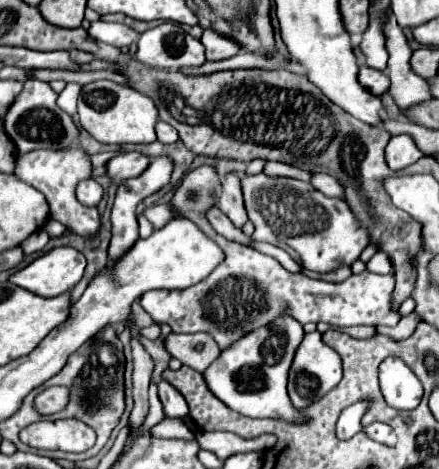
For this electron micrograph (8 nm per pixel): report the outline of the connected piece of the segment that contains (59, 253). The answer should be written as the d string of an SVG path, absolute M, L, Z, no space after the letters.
M69 246L53 248L49 254L33 260L29 266L9 276L9 282L23 286L39 296L59 296L73 288L85 268L85 256Z

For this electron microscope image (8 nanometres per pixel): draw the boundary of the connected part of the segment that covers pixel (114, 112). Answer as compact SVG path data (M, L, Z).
M97 80L85 84L79 94L77 114L81 128L87 130L101 144L127 144L127 142L139 144L157 140L155 138L157 108L151 102L151 98L145 98L133 88L111 80Z

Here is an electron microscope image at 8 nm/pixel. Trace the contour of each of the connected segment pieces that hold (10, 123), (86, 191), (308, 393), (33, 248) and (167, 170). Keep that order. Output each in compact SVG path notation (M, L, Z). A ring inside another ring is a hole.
M27 80L23 84L21 94L13 100L9 106L3 126L7 136L13 140L17 152L27 152L27 150L37 150L37 148L69 148L77 144L77 128L73 126L73 120L69 114L57 108L55 104L57 94L47 82L41 80Z
M93 178L83 180L77 186L77 198L85 206L97 206L101 202L101 198L103 198L103 188Z
M317 330L311 334L305 334L297 352L295 352L291 370L289 370L287 390L289 390L289 398L291 398L293 406L295 408L309 406L311 402L323 398L329 390L333 390L339 384L339 380L341 380L341 358L339 358L339 354L333 348L329 348L327 344L323 344L321 334Z
M41 230L41 232L35 232L35 234L31 234L23 244L21 244L21 248L23 248L23 252L25 254L33 254L37 252L49 242L49 235L45 230Z
M155 156L151 158L151 166L139 174L139 178L131 178L131 180L123 180L119 190L117 190L117 196L115 196L115 204L113 204L113 212L111 212L111 224L113 224L113 230L111 230L111 244L109 244L109 264L115 264L115 260L119 260L127 250L131 250L131 246L139 240L139 234L137 234L137 216L135 216L135 206L151 196L153 192L161 190L163 186L169 184L169 178L171 178L171 172L173 172L173 162L171 158L167 156Z

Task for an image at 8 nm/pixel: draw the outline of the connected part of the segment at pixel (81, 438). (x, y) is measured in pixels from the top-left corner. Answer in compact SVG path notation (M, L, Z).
M43 420L21 430L21 442L45 450L85 452L95 444L95 432L79 420Z

